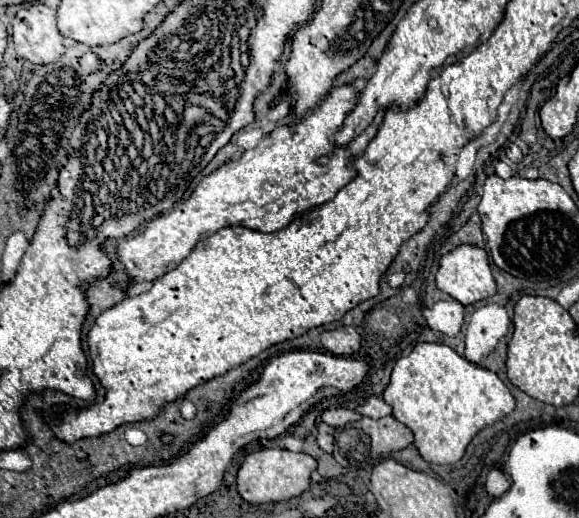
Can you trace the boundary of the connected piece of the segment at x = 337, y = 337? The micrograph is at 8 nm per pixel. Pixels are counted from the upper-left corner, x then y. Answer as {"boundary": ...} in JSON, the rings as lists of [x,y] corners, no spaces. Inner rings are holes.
{"boundary":[[[342,326],[336,330],[322,332],[322,346],[324,346],[324,350],[328,350],[330,354],[336,354],[336,356],[354,356],[354,354],[358,354],[358,350],[362,346],[362,338],[356,332],[356,328]]]}

